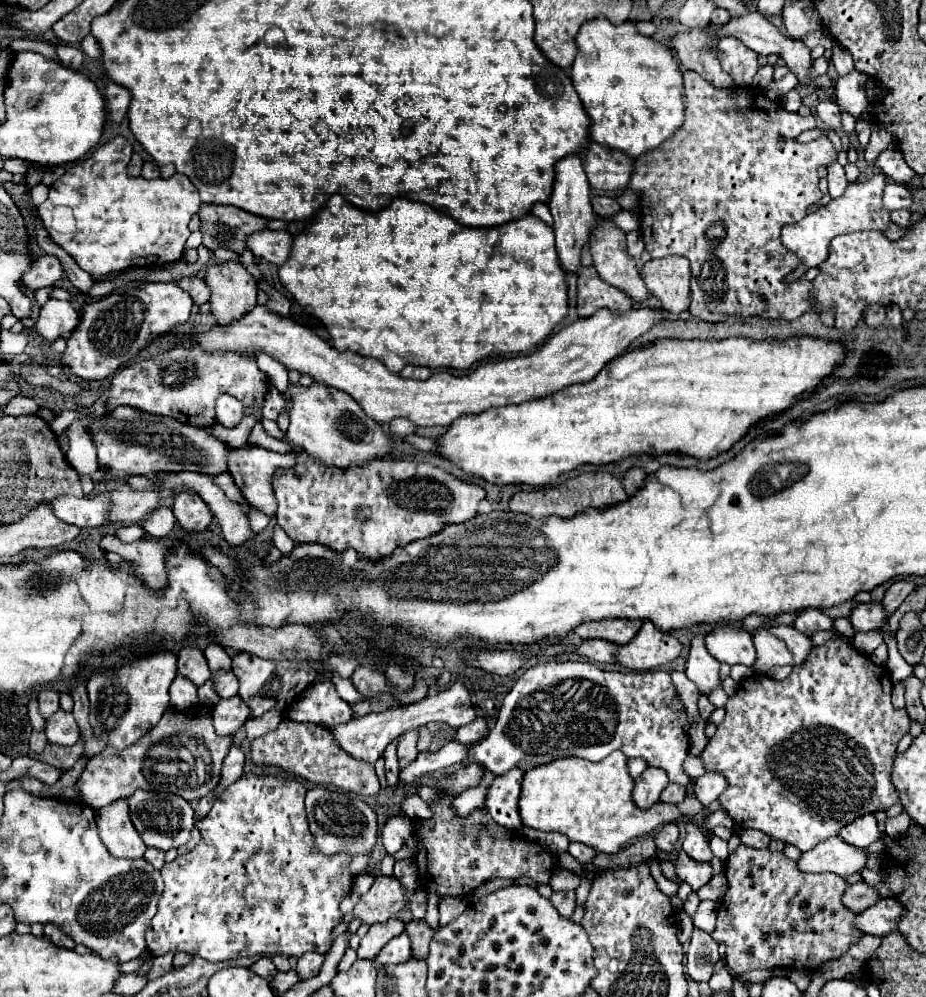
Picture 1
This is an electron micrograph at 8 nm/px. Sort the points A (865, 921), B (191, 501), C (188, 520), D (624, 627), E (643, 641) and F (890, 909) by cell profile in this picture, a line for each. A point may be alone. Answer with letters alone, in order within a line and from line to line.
A F
B C
D
E

